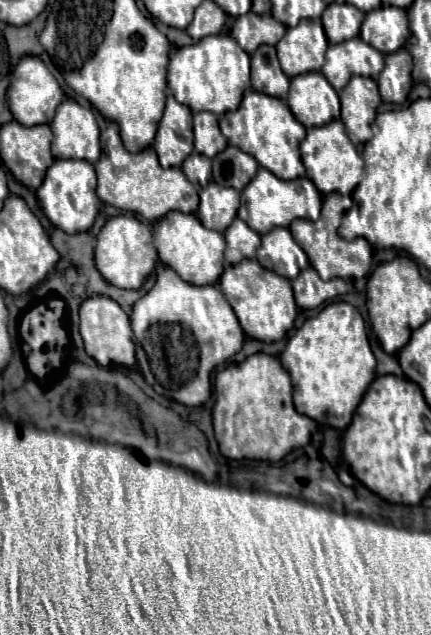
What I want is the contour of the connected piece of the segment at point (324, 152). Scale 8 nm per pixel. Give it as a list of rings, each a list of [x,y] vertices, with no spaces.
[[[332,120],[324,126],[318,128],[306,128],[306,138],[300,146],[300,156],[302,156],[302,166],[304,166],[304,176],[310,178],[314,186],[322,192],[340,192],[340,194],[352,194],[352,190],[358,186],[362,180],[364,172],[364,160],[356,152],[354,144],[350,142],[344,124],[340,120]]]

